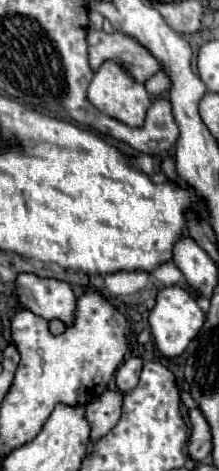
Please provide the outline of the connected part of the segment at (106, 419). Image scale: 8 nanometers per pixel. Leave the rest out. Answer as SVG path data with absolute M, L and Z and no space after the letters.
M106 390L104 396L100 396L100 400L86 406L84 418L90 424L90 444L106 436L116 426L116 420L120 418L122 400L124 396L120 396L120 392Z

